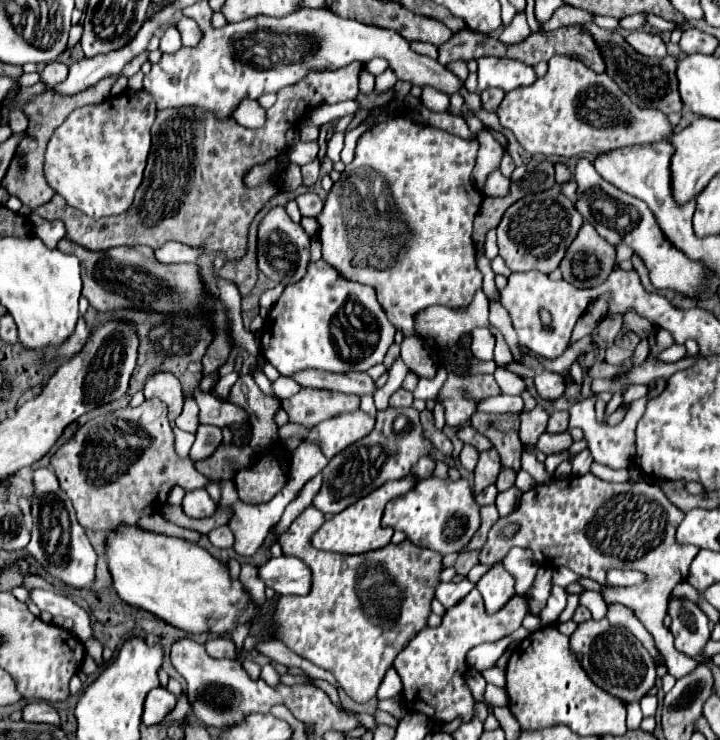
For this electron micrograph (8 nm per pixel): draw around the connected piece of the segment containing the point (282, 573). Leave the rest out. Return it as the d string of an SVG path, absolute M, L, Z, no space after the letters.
M292 556L270 558L258 570L260 570L260 578L266 582L266 586L274 588L276 594L280 594L280 596L286 596L286 594L306 596L310 592L312 572L298 558L292 558Z

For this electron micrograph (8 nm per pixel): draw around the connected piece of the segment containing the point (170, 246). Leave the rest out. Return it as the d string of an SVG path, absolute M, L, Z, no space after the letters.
M168 242L162 248L154 250L154 256L166 264L170 264L170 262L194 262L200 256L200 250L184 246L180 242Z

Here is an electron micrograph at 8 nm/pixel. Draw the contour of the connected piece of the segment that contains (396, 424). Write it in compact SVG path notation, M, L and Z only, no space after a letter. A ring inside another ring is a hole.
M392 408L380 410L376 414L376 426L372 428L370 436L358 440L358 444L350 444L326 464L322 470L322 486L314 496L314 506L324 514L338 514L356 500L364 498L366 494L374 492L388 480L404 478L412 464L430 452L432 444L422 436L418 412L410 408Z

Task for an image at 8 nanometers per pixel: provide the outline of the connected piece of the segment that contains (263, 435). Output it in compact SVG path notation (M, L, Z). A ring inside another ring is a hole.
M244 374L236 380L236 384L230 388L228 402L244 408L250 414L250 426L252 426L252 450L266 452L270 444L278 438L278 426L274 424L274 414L278 412L280 404L276 398L264 394L250 374Z

